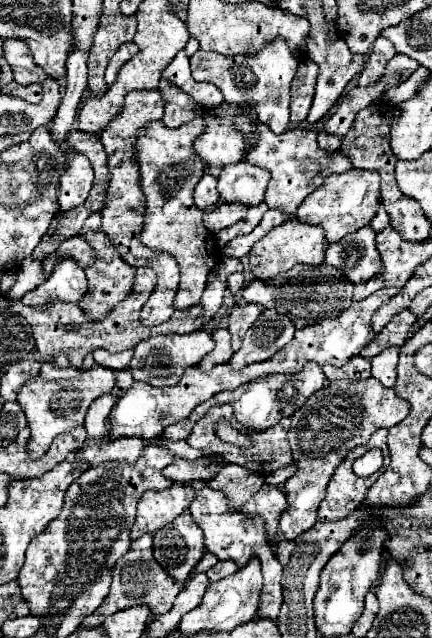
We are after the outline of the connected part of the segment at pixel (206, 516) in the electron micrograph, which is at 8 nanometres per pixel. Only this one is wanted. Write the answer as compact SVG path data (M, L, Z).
M193 480L189 486L193 486L193 490L195 490L195 500L191 502L189 512L205 534L207 552L213 552L221 560L233 560L237 566L245 566L251 560L251 556L257 556L261 560L263 578L265 578L263 592L261 592L259 616L267 616L273 622L277 622L279 608L283 604L283 590L281 590L283 568L281 568L281 562L277 560L277 556L273 554L271 546L265 540L265 528L263 528L261 516L249 518L241 510L233 510L227 504L227 496L221 490L209 488L209 484L205 480Z

